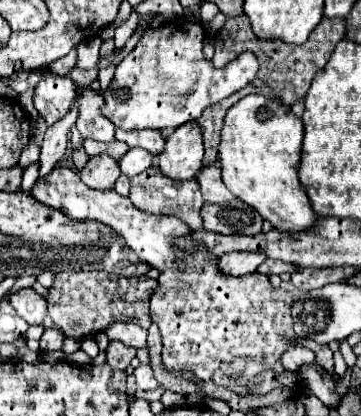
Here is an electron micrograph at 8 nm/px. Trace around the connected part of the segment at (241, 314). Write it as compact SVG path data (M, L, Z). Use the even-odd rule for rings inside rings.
M58 167L48 177L42 177L32 187L32 195L42 201L44 205L50 205L54 209L60 209L70 219L78 221L100 221L104 225L110 225L118 235L122 235L134 253L146 261L152 267L158 267L162 275L158 277L160 289L150 299L150 317L160 327L162 333L162 359L164 367L168 371L190 371L200 381L214 381L216 385L222 385L238 395L266 395L272 389L288 387L294 391L298 385L298 377L290 371L286 371L280 363L280 355L286 351L286 339L294 337L292 331L292 295L286 289L274 289L266 275L250 275L250 277L230 277L218 269L218 259L212 255L204 245L198 245L196 251L184 251L176 247L178 237L190 237L192 231L184 221L178 221L176 217L166 215L150 215L146 211L140 211L132 205L128 197L118 195L114 189L110 191L96 191L90 189L78 173L70 167Z

